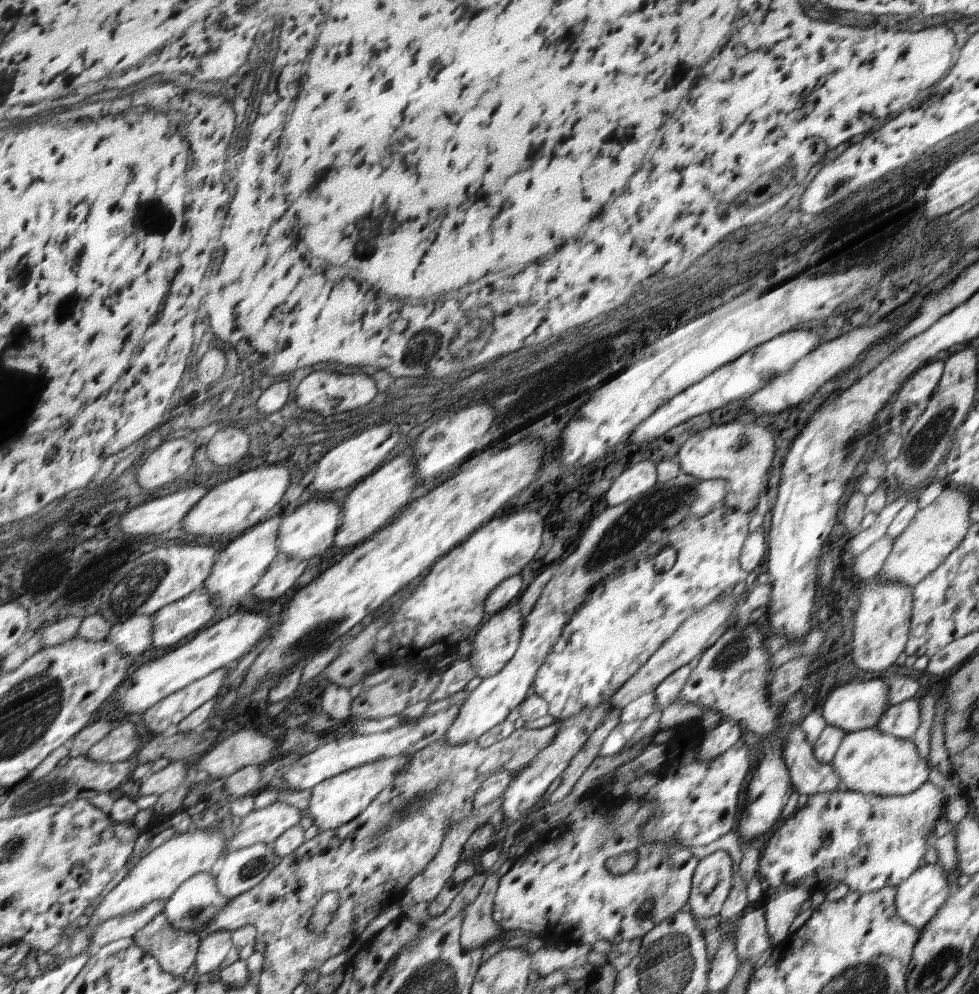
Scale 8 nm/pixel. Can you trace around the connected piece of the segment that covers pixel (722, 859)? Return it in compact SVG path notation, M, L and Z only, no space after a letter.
M726 850L699 861L694 874L694 888L691 889L691 913L697 917L716 916L732 888L733 862Z

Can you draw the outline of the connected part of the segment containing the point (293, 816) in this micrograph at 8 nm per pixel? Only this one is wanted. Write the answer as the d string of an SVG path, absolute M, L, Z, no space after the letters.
M279 801L266 808L252 810L242 819L234 836L231 852L262 841L273 842L288 829L301 824L304 820L301 811L296 806Z

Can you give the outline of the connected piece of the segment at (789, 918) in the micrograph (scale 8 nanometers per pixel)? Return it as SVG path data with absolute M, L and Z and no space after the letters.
M783 887L770 893L762 902L765 907L767 933L772 946L777 945L789 935L789 928L797 912L809 899L804 888Z

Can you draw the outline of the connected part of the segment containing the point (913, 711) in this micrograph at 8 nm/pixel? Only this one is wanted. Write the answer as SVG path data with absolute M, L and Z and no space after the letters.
M910 698L888 707L876 729L900 739L908 739L920 728L920 705L917 698Z

